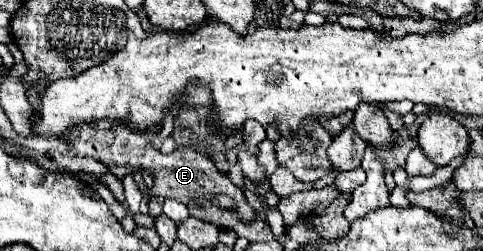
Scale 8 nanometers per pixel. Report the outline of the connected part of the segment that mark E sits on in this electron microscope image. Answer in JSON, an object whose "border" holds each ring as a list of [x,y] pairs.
{"border":[[[98,120],[98,124],[82,124],[74,136],[66,136],[64,140],[70,148],[72,154],[78,156],[92,156],[100,164],[104,164],[116,178],[130,176],[134,172],[148,172],[152,176],[152,186],[148,188],[146,196],[160,196],[160,198],[174,198],[178,202],[188,202],[188,200],[202,200],[202,202],[212,202],[214,194],[226,194],[236,200],[234,212],[244,222],[250,222],[256,218],[254,210],[246,204],[244,194],[240,188],[236,188],[224,174],[220,174],[208,156],[202,156],[200,152],[190,150],[174,150],[172,154],[162,154],[160,150],[154,148],[150,134],[146,132],[130,132],[126,124],[110,124],[108,120]]]}

